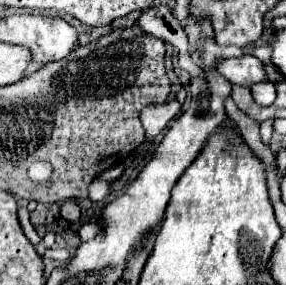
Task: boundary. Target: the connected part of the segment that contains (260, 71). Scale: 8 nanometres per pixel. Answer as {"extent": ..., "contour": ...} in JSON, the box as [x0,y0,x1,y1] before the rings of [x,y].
{"extent":[219,56,269,88],"contour":[[[239,56],[239,58],[227,58],[219,62],[219,72],[237,86],[251,88],[253,84],[269,82],[265,74],[265,66],[255,56]]]}

